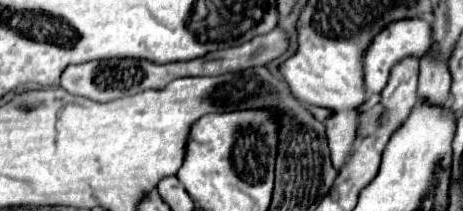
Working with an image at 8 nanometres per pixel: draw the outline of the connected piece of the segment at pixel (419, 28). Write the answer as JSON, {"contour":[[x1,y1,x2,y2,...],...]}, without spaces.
{"contour":[[418,17,414,21,398,21,394,25,388,25,380,37,374,37,374,45,370,45,370,53,366,53,366,91,382,93,394,65,398,65,406,57,422,59,426,55,432,55,432,49,434,49,432,27,426,19]]}

